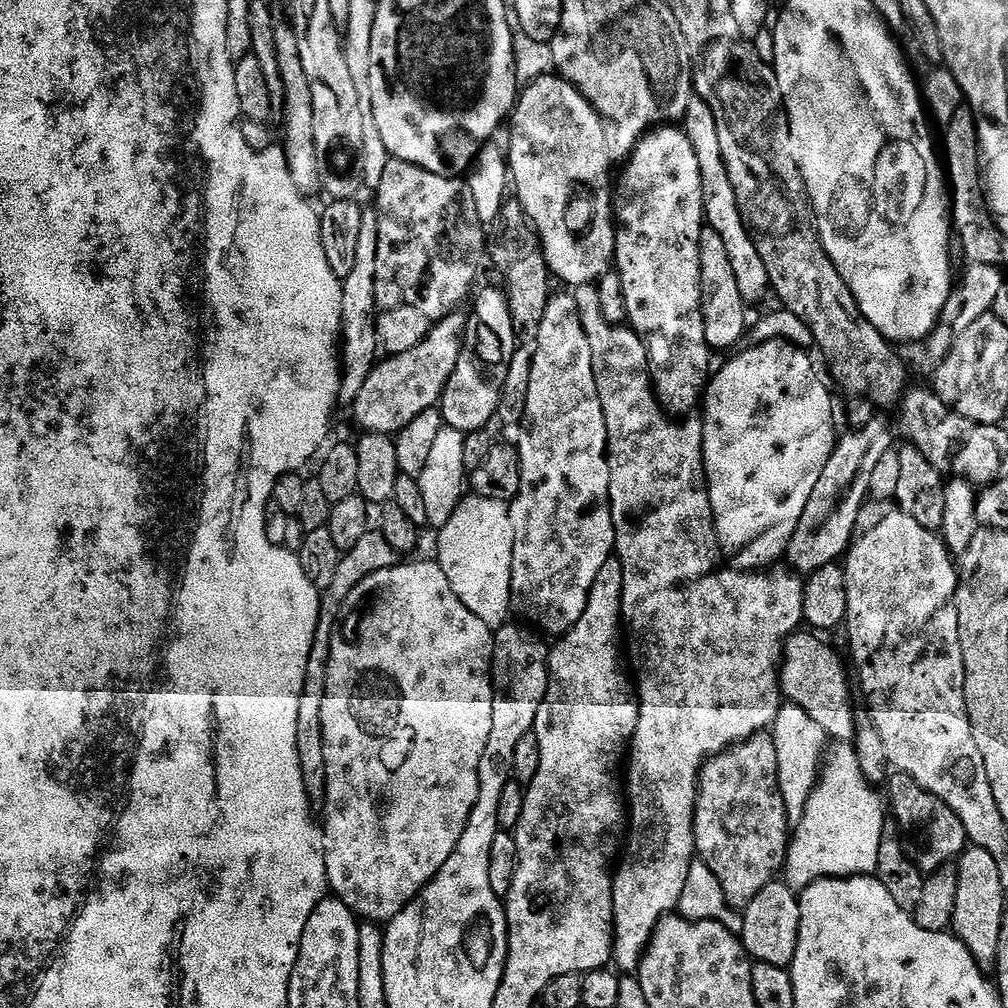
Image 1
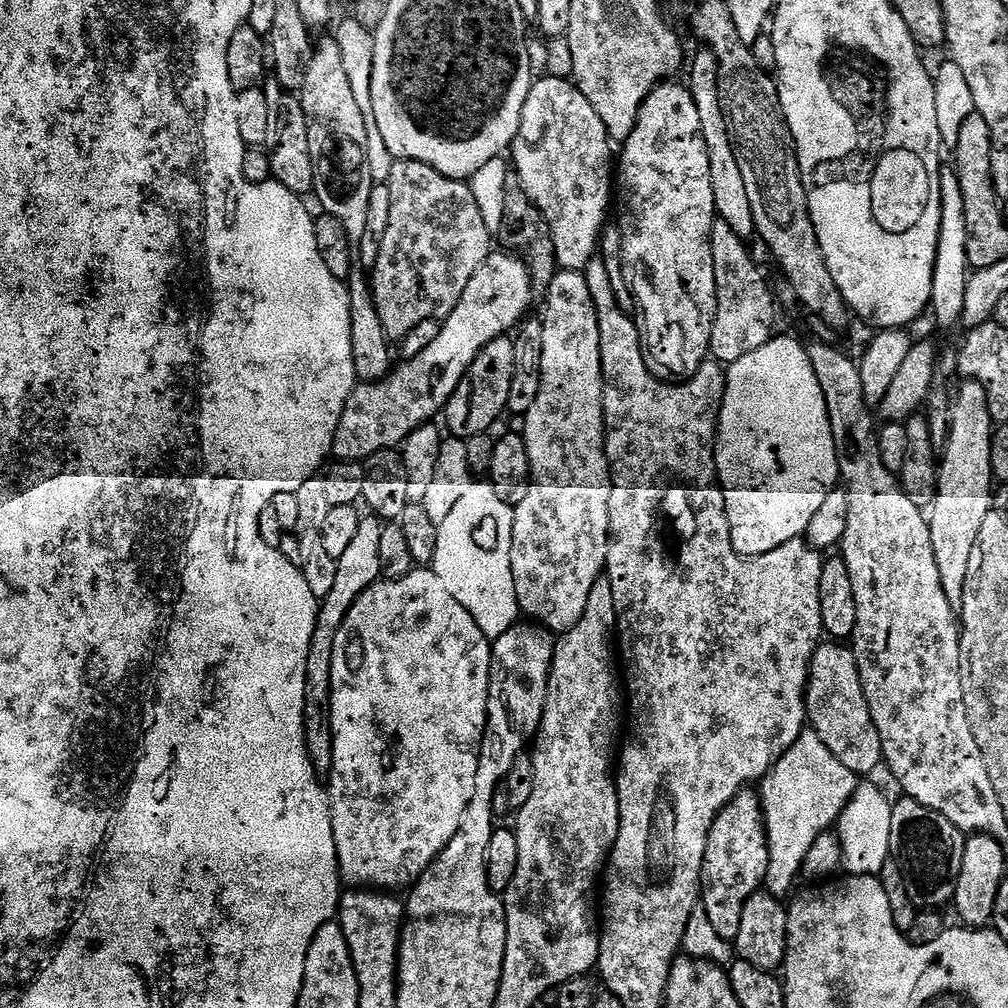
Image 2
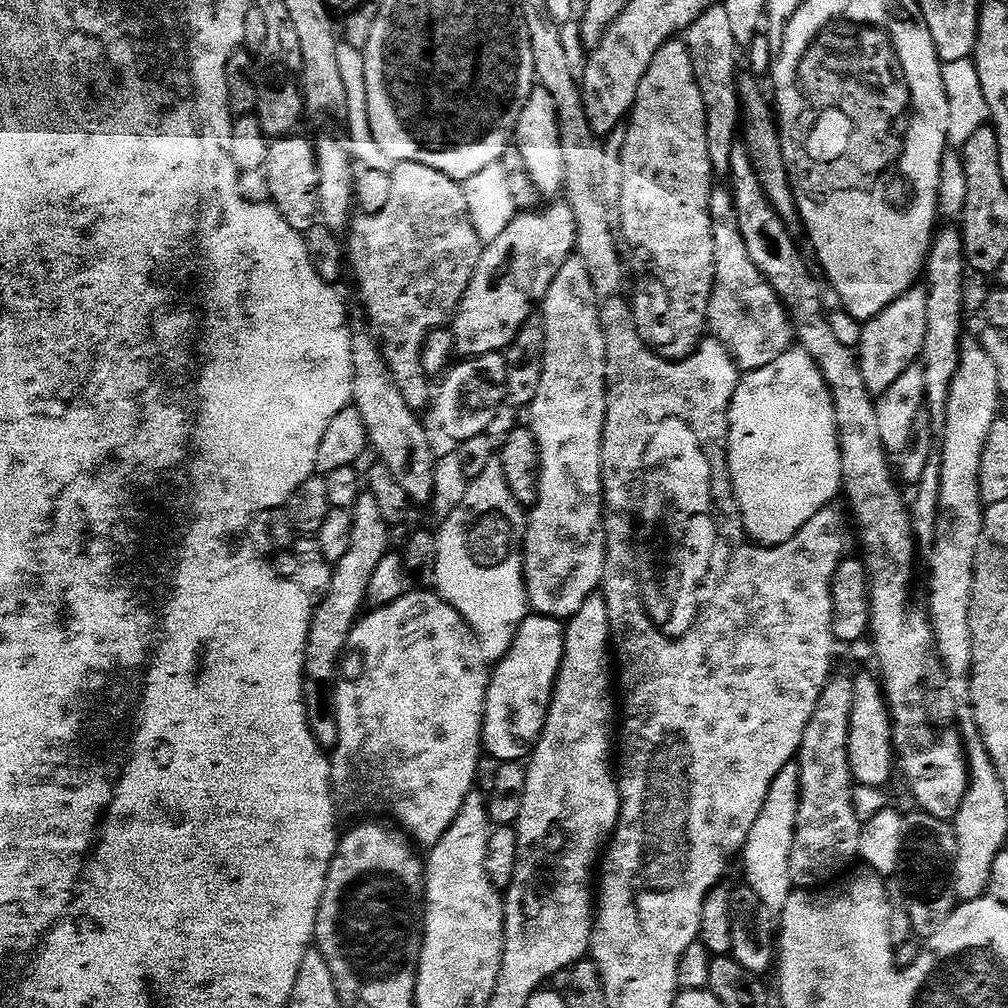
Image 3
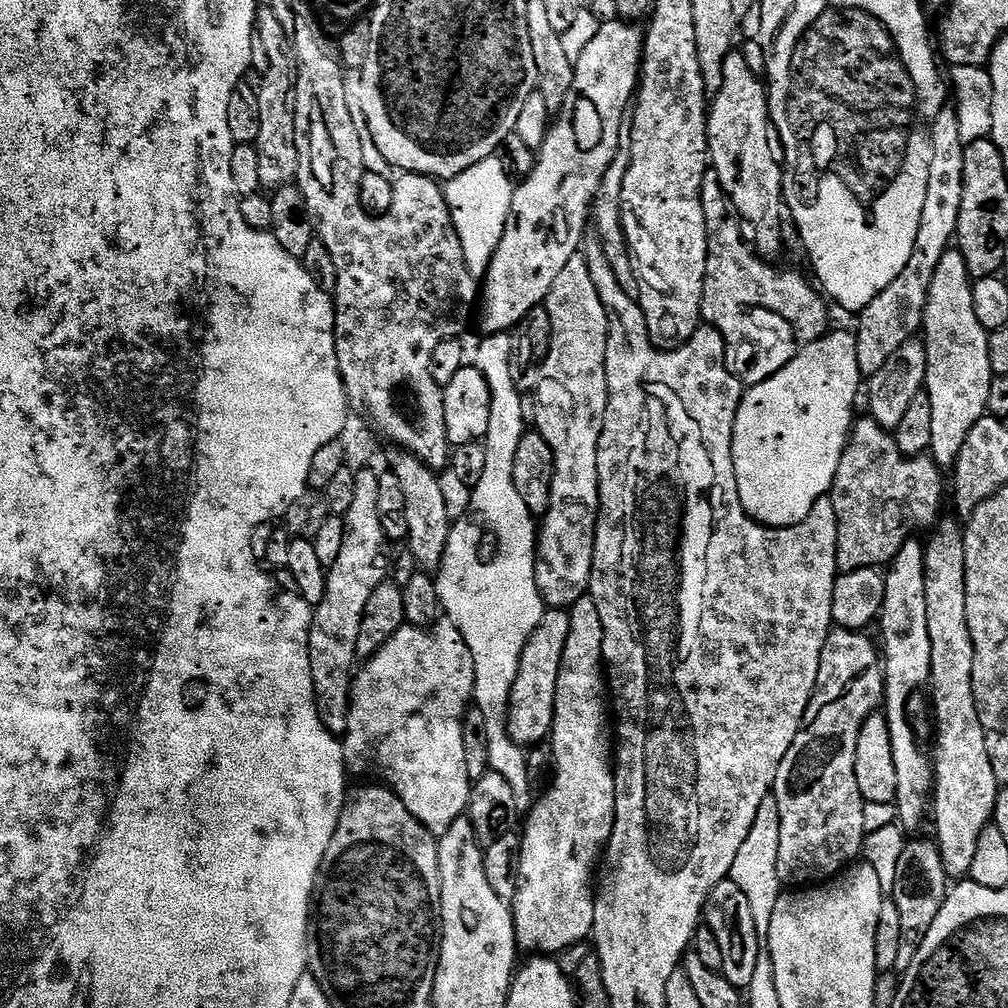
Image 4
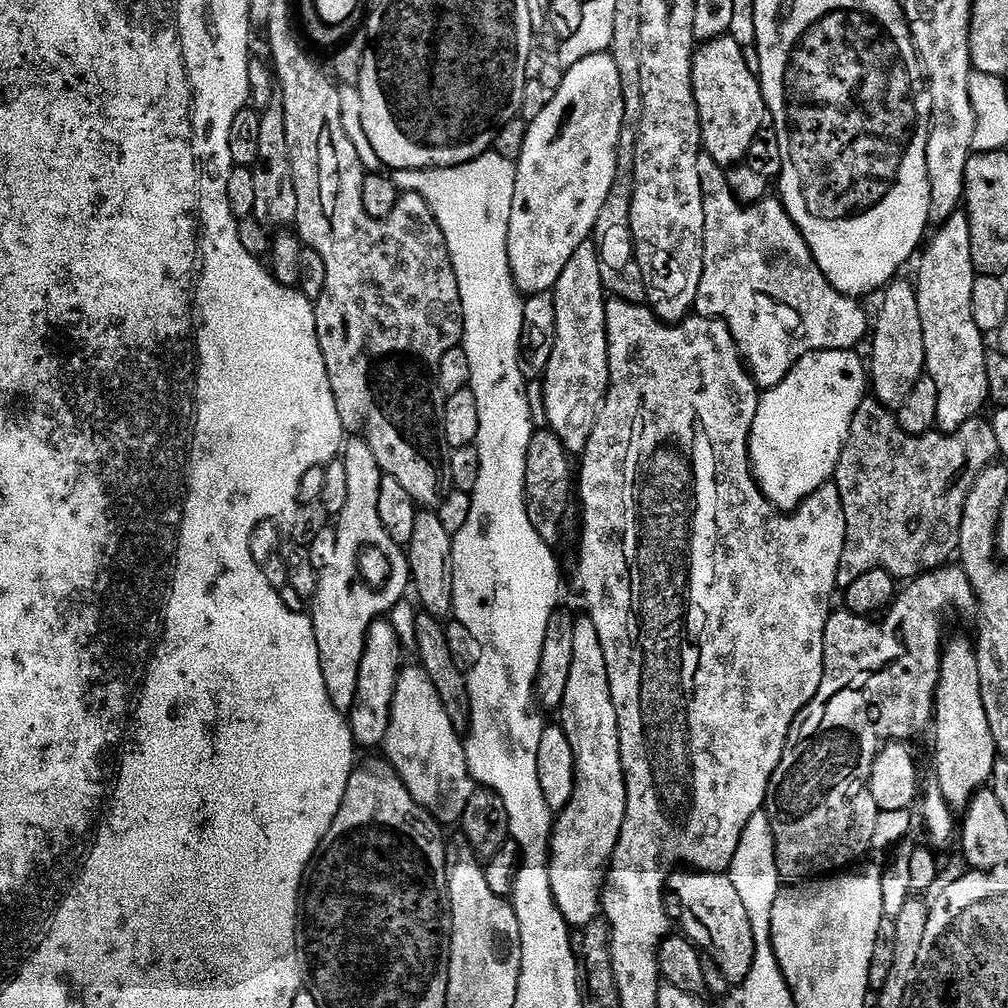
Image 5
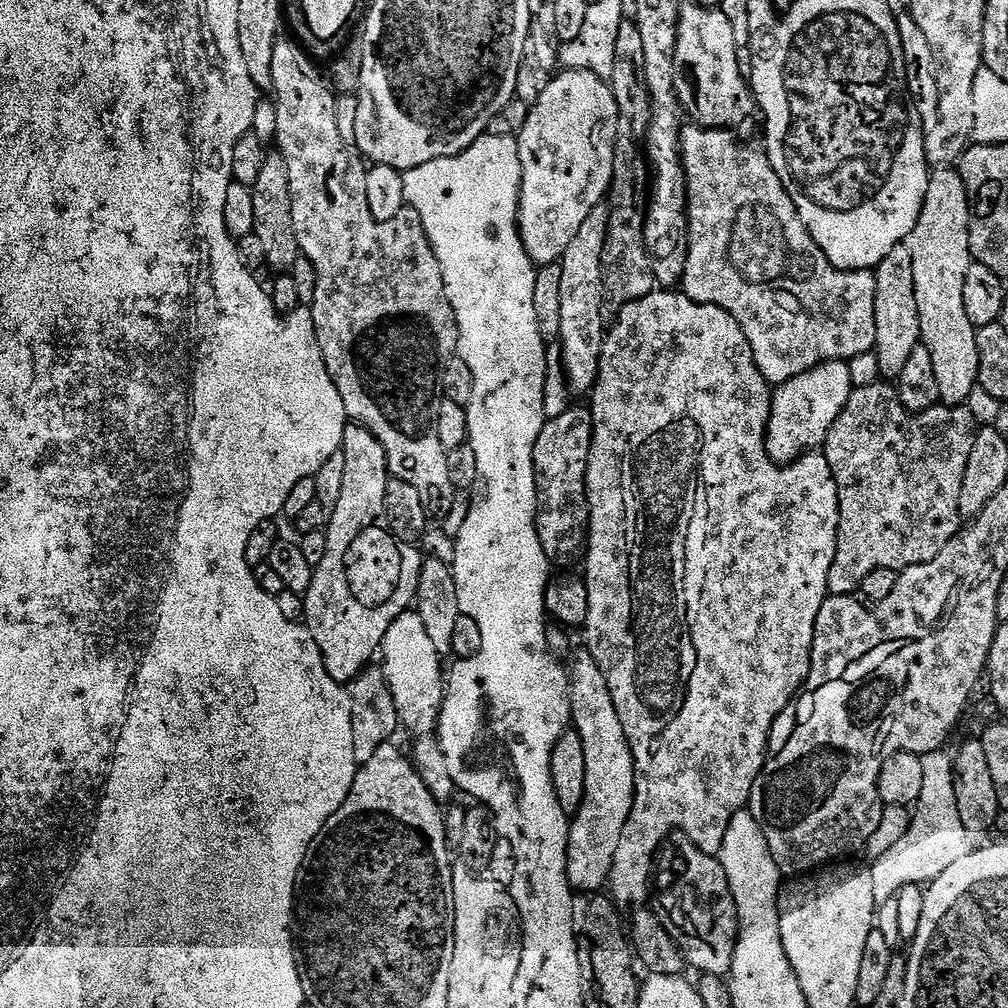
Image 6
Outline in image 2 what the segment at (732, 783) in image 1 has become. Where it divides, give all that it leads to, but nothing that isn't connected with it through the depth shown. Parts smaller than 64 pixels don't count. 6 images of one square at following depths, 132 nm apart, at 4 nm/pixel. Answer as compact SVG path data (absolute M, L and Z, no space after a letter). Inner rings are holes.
M756 790L739 792L729 804L721 810L708 835L706 854L702 862L700 875L700 899L706 910L706 918L714 925L714 930L723 940L734 942L738 938L738 929L742 927L742 910L754 893L764 888L766 870L770 866L770 846L764 825L764 811L760 808L760 794Z

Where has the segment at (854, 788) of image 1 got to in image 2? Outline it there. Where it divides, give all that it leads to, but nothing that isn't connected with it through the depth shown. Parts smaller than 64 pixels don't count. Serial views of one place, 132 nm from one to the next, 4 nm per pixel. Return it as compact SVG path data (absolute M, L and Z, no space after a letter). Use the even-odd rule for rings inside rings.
M861 783L850 802L842 810L835 835L840 837L840 845L844 851L842 865L845 873L853 876L879 877L887 864L890 863L890 818L892 817L891 799L884 797L884 792L876 784Z

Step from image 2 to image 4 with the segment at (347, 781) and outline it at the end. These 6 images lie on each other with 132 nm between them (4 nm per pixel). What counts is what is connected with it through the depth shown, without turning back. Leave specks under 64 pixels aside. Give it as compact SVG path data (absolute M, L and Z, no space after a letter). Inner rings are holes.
M447 618L437 619L430 628L416 628L410 623L405 623L404 627L396 631L394 638L390 638L386 646L382 646L371 658L363 661L362 667L355 673L352 682L352 705L348 711L348 730L342 737L347 771L352 774L372 772L377 764L380 767L380 776L384 779L381 781L391 788L398 798L402 798L406 810L410 810L410 814L414 814L418 822L426 825L433 834L443 834L446 830L450 830L452 823L461 819L469 811L469 800L474 781L466 774L466 750L462 747L462 734L464 733L464 714L469 711L473 703L475 690L474 654L470 654L470 646L466 646L456 624Z

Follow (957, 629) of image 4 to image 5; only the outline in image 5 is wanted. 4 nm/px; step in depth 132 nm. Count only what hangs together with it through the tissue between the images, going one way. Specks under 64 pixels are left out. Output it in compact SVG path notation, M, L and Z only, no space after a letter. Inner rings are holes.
M956 636L947 641L942 653L940 666L940 686L934 709L934 729L936 728L936 770L937 783L945 800L953 809L967 809L972 797L992 779L992 771L998 759L994 734L990 728L990 718L986 716L986 706L982 702L982 686L978 678L978 658L971 639Z

